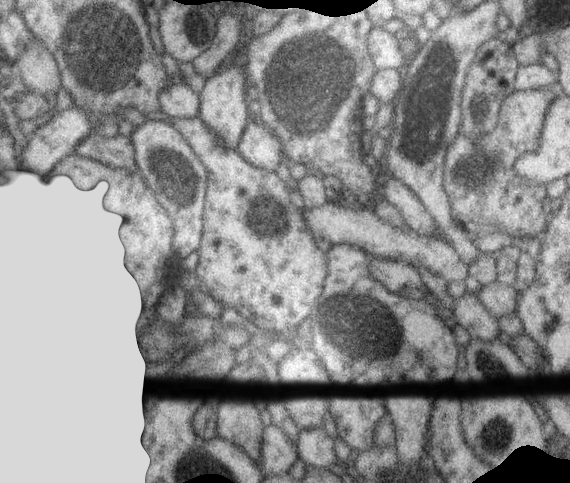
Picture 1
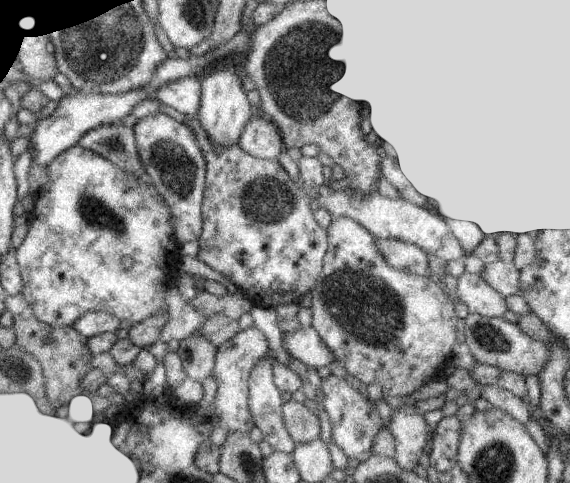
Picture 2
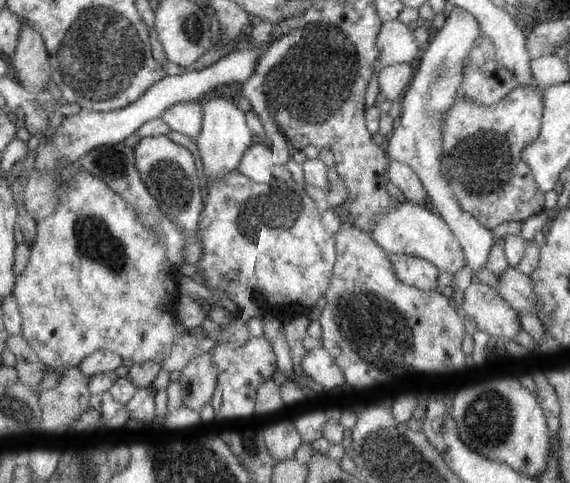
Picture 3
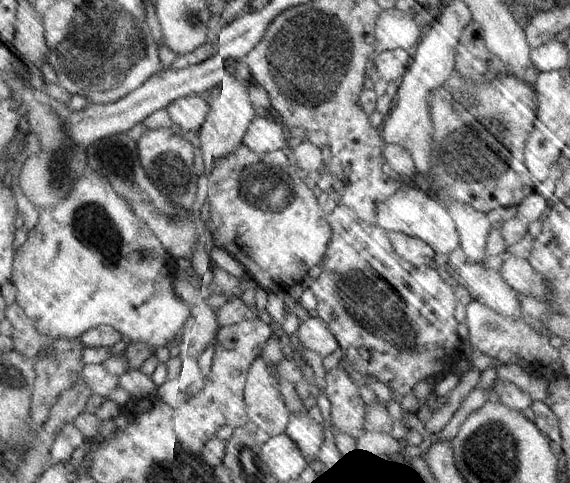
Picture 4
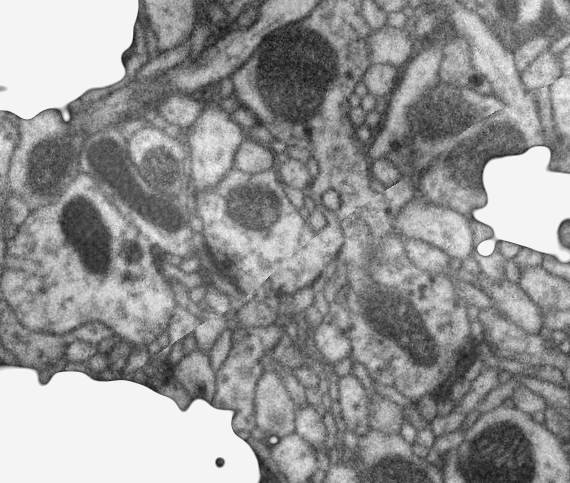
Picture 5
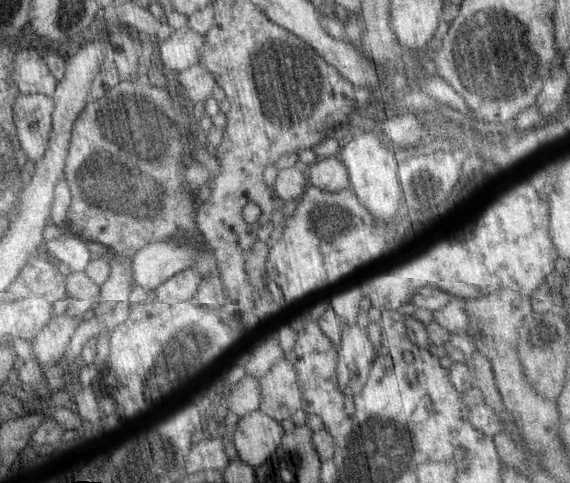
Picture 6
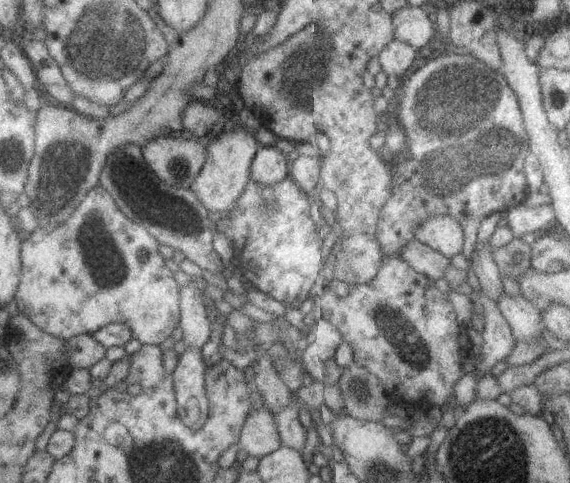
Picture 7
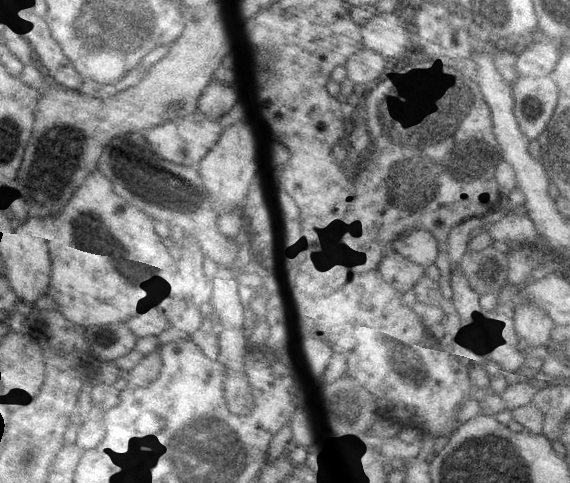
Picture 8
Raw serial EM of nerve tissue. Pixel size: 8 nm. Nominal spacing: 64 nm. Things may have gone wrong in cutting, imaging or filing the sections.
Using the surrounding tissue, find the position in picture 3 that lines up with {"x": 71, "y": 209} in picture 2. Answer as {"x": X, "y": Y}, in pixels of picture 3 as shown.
{"x": 71, "y": 235}

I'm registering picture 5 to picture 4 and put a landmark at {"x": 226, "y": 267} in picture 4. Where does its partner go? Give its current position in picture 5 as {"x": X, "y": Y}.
{"x": 213, "y": 285}

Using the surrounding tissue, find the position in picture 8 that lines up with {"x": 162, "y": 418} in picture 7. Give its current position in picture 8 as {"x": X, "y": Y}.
{"x": 204, "y": 406}

